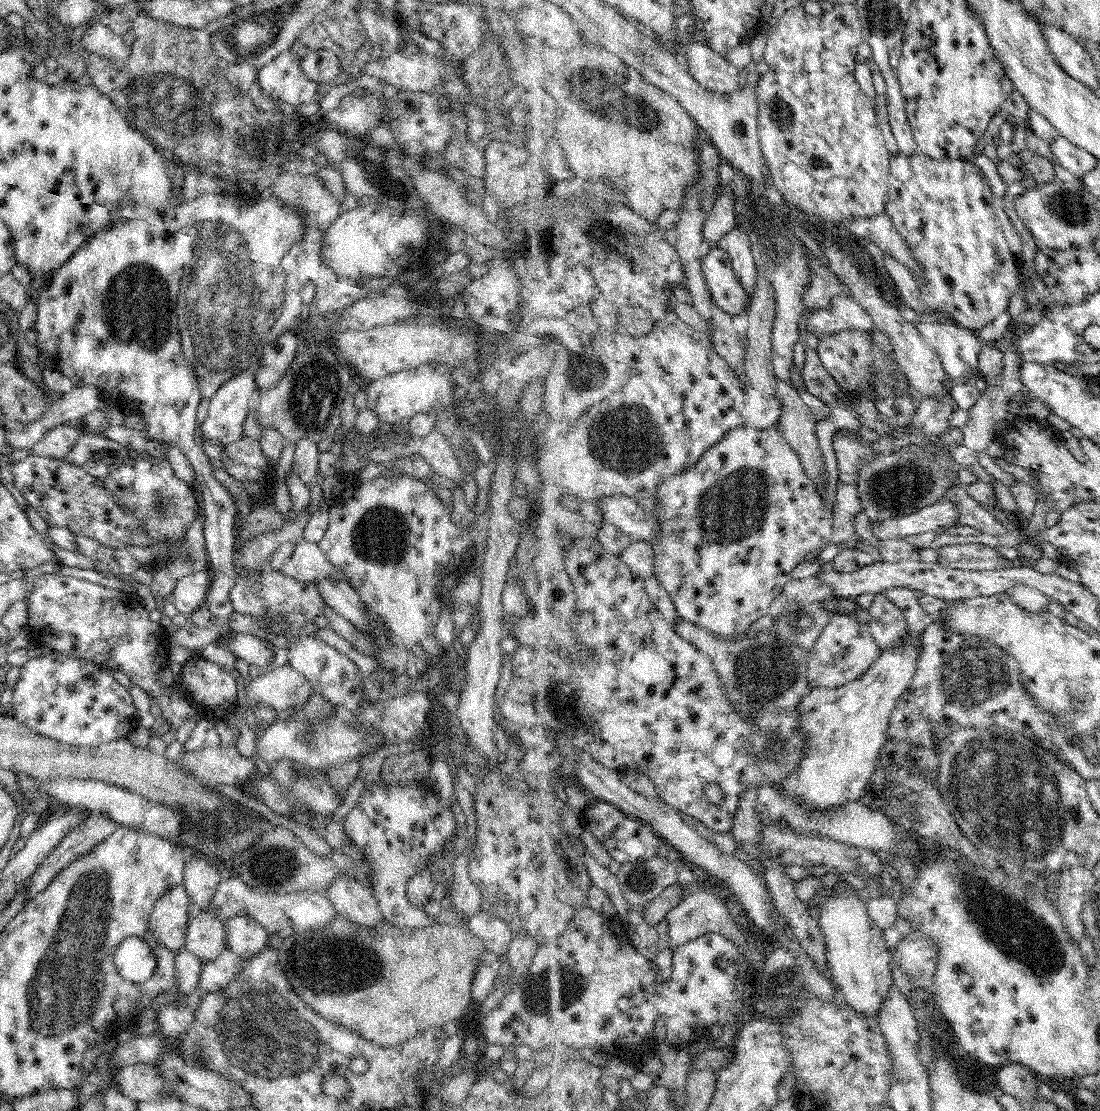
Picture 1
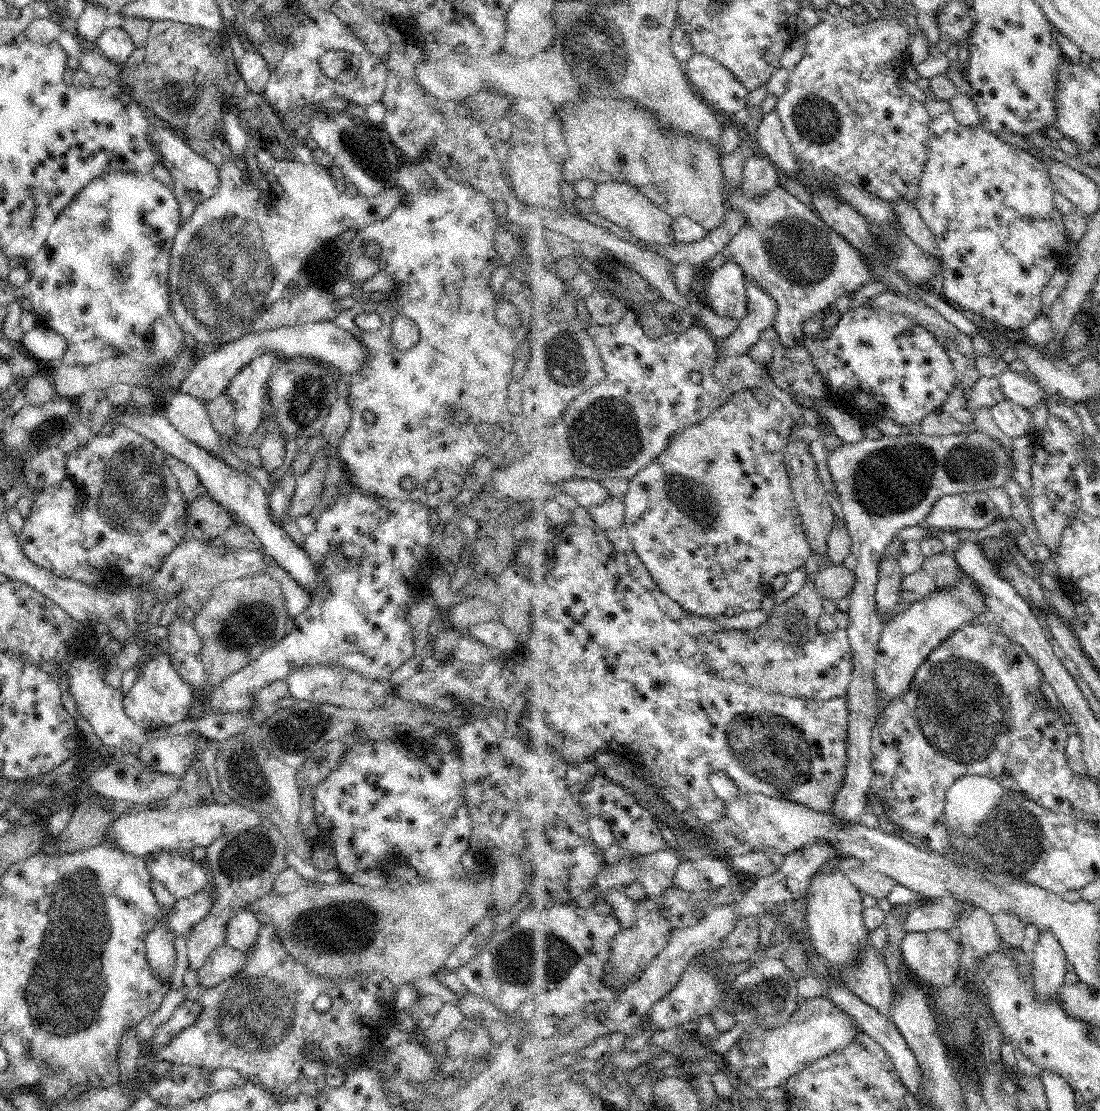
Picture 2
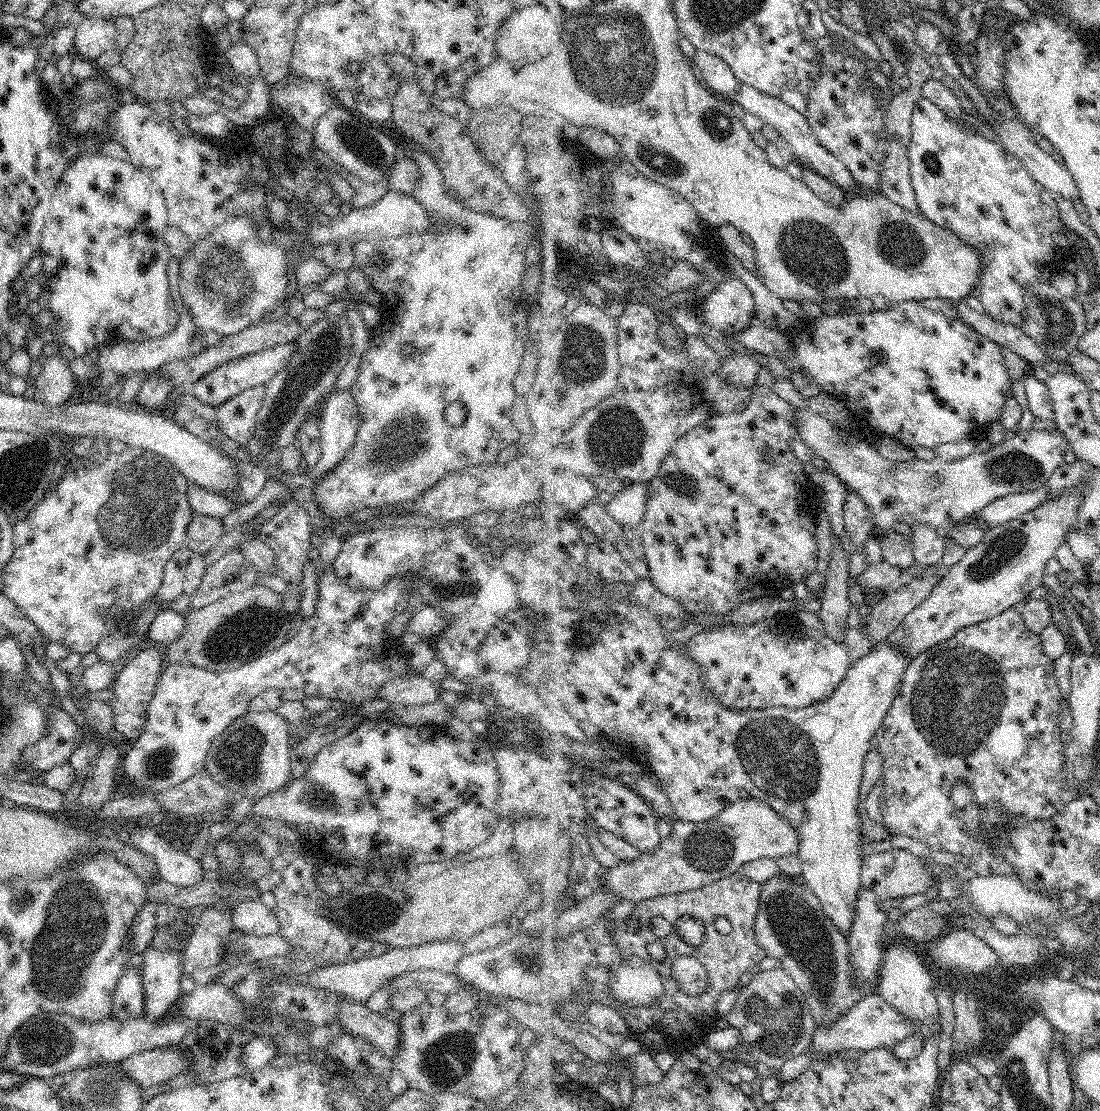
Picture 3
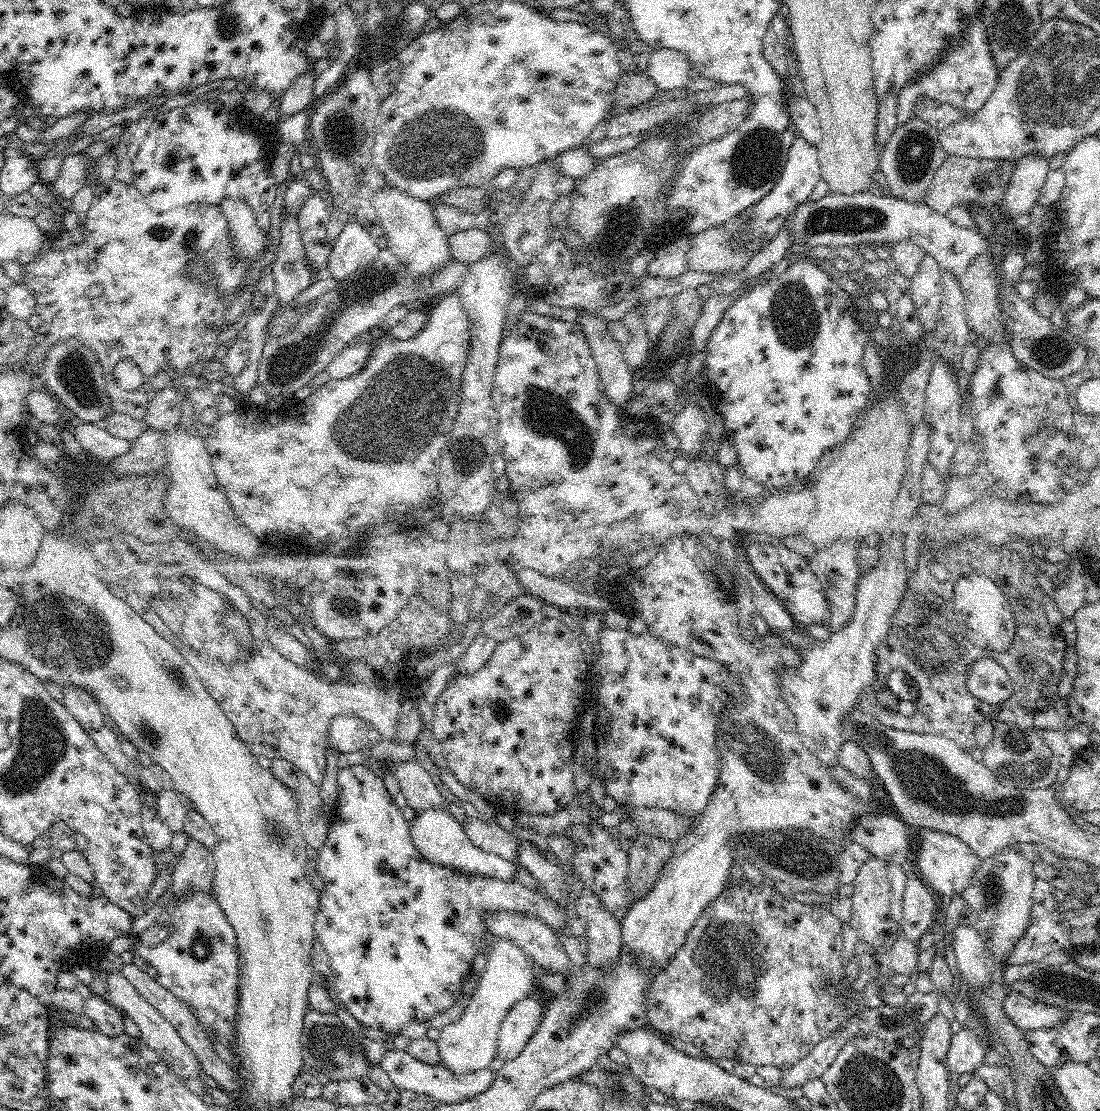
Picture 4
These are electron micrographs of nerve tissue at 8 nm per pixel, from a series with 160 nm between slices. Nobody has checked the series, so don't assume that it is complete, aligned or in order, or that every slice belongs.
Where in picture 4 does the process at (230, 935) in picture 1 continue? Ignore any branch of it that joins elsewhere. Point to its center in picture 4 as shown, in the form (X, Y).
(908, 257)

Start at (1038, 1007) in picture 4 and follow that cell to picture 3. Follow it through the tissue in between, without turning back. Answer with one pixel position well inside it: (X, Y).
(1062, 1084)

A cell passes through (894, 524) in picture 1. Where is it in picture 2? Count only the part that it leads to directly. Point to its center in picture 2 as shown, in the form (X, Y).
(963, 512)

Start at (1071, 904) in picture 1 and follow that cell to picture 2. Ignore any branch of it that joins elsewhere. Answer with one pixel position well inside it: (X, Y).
(1050, 961)

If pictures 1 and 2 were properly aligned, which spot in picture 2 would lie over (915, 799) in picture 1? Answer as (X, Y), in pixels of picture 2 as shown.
(903, 822)

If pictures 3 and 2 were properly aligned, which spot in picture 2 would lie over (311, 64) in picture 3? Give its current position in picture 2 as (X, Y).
(313, 61)

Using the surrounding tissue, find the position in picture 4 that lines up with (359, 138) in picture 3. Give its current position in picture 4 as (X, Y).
(95, 400)

